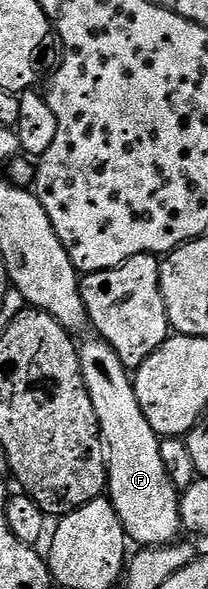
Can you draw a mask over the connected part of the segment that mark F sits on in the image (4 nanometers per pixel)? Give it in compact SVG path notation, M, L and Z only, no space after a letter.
M94 339L79 348L79 361L105 445L106 491L109 493L111 505L117 510L123 523L123 529L127 531L128 537L134 543L136 540L139 546L170 546L180 539L179 532L181 533L183 528L183 519L179 513L180 489L173 486L173 482L165 470L165 462L161 462L159 453L161 438L153 430L153 426L149 426L149 418L145 418L145 414L141 410L141 402L137 402L132 373L124 366L121 358L111 349L106 340Z

